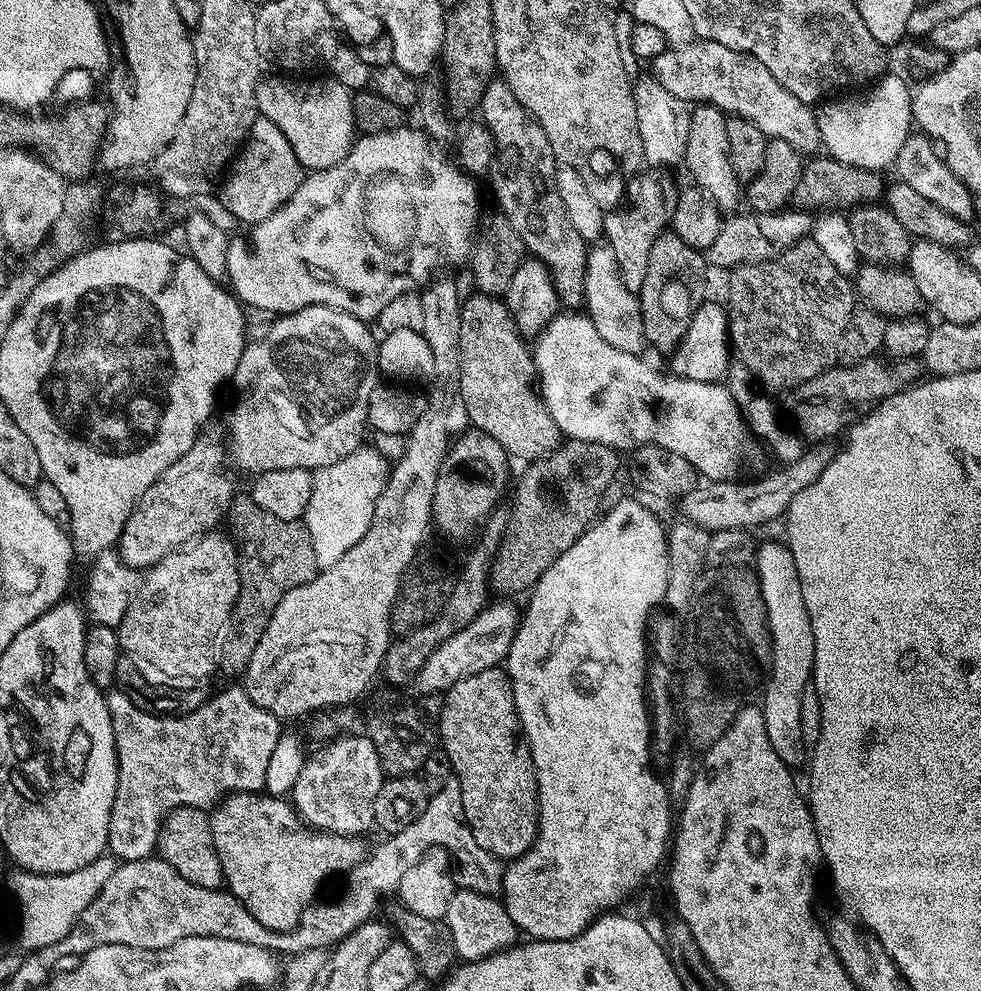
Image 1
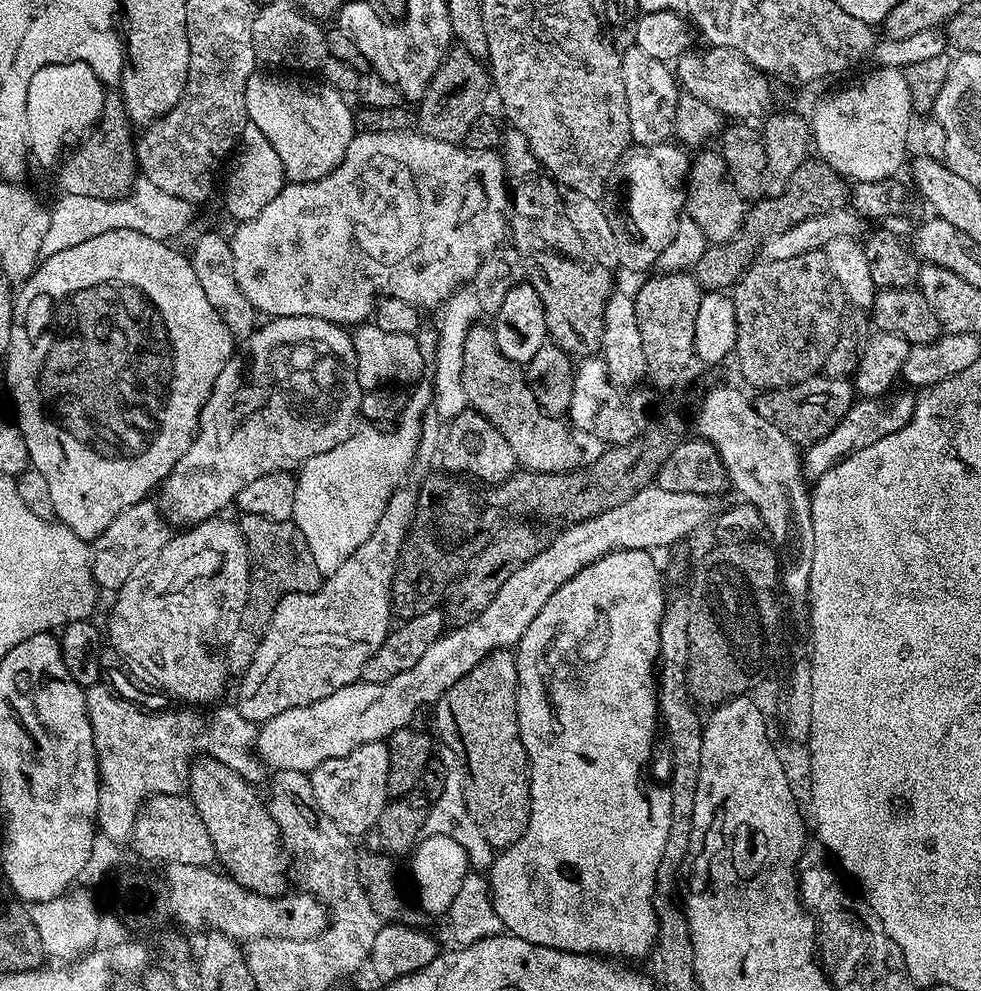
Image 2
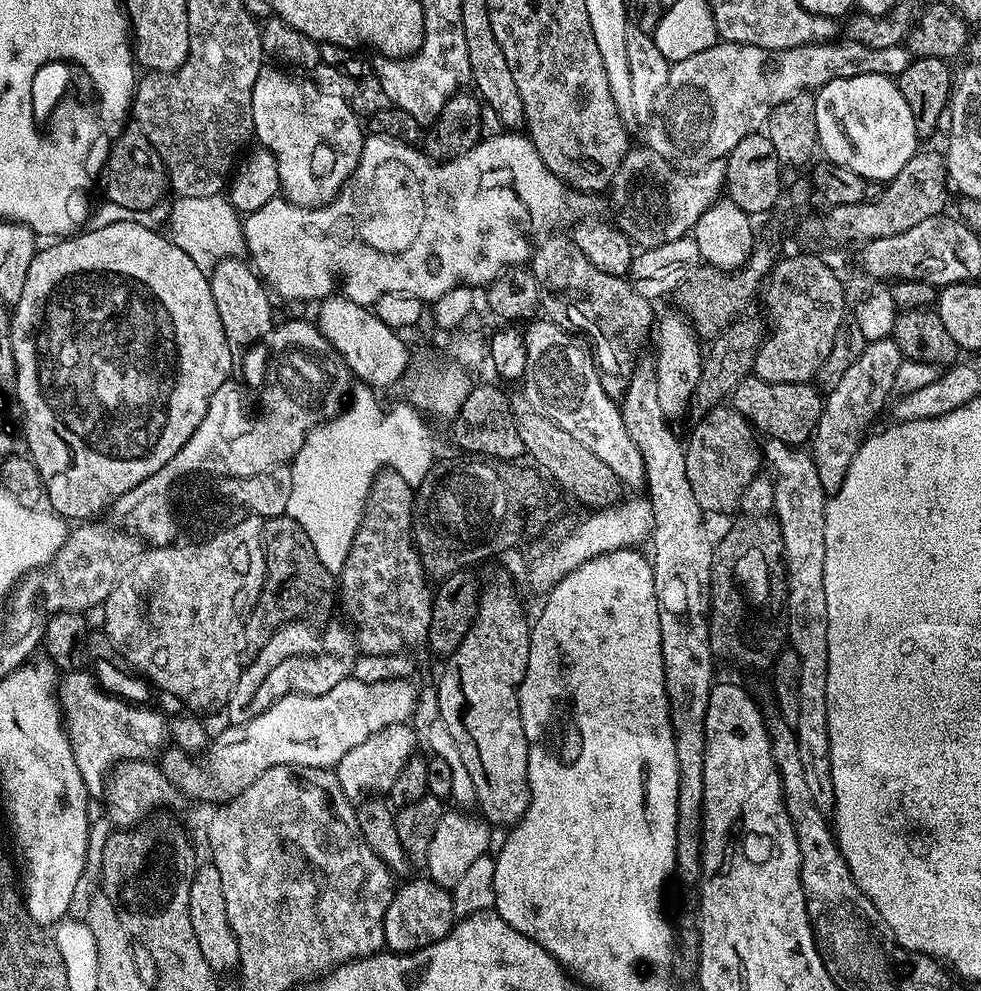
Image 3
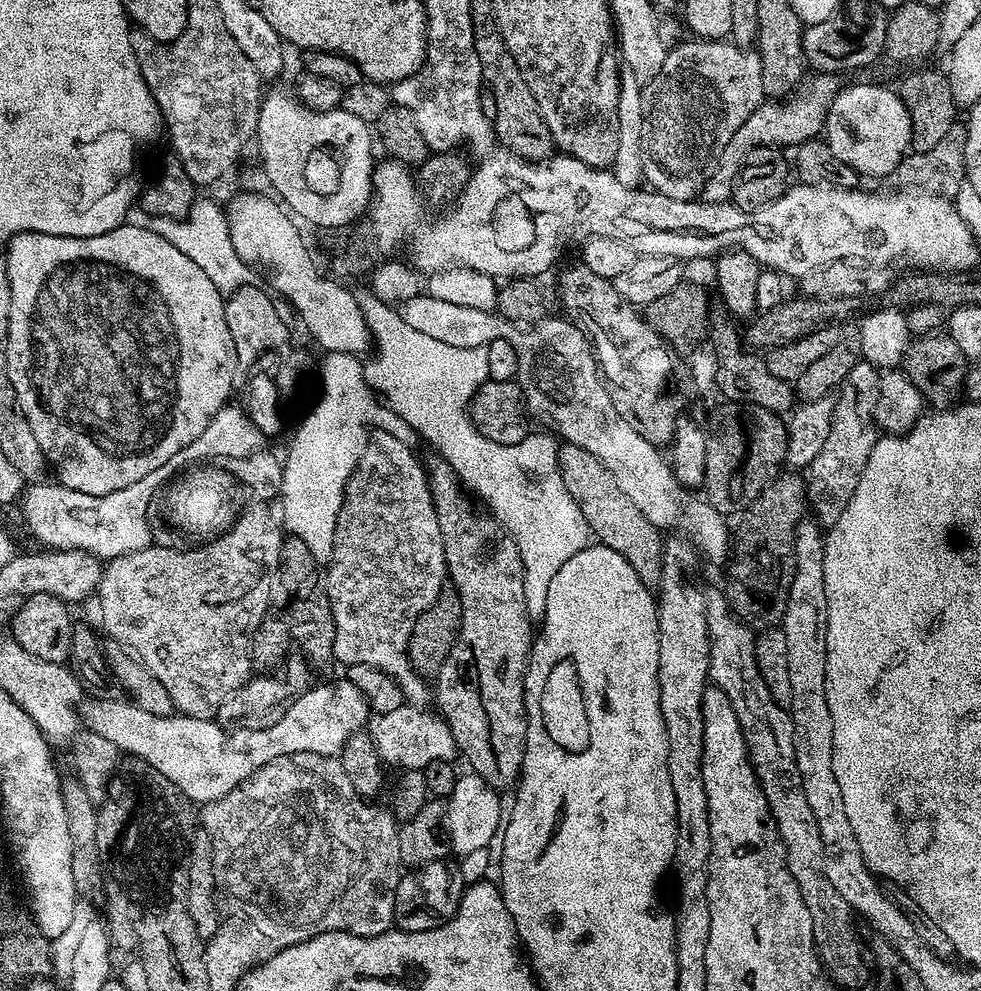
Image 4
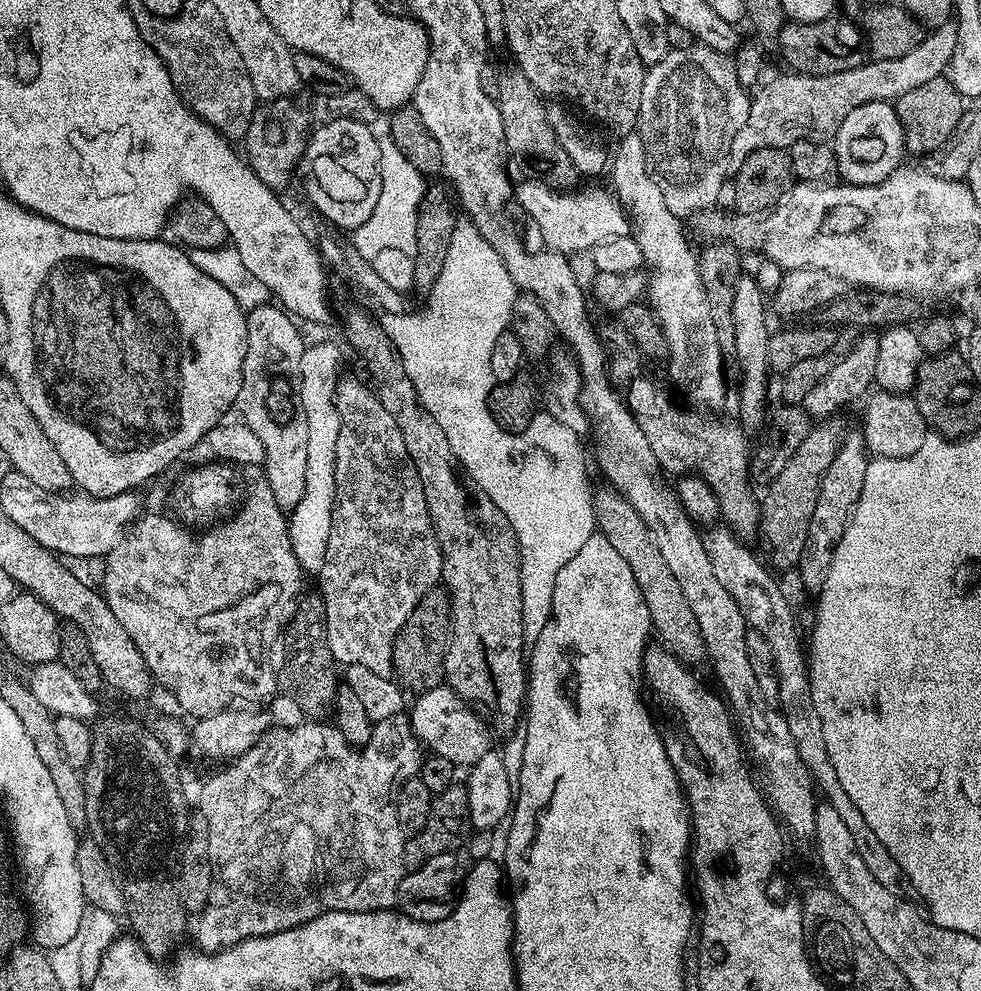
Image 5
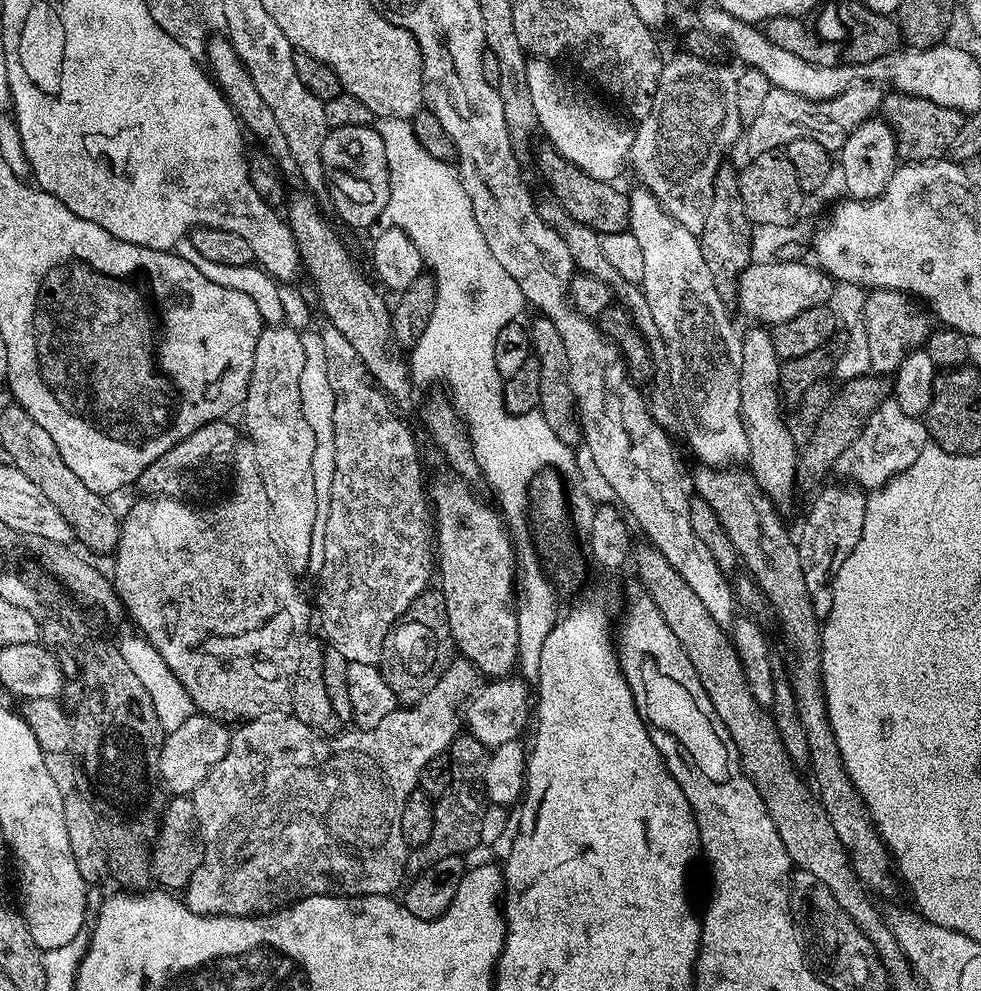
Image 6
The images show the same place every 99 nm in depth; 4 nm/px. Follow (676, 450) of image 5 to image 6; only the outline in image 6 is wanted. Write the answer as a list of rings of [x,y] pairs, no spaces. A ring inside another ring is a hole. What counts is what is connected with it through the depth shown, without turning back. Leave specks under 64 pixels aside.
[[[700,466],[697,469],[692,480],[690,476],[690,484],[695,495],[710,502],[714,514],[718,514],[718,522],[722,522],[722,530],[726,538],[730,538],[739,563],[748,567],[745,568],[747,575],[755,580],[762,594],[766,594],[775,619],[777,621],[780,619],[784,640],[788,643],[789,650],[792,651],[790,683],[798,706],[798,718],[806,730],[807,763],[812,764],[812,776],[816,779],[814,788],[818,793],[820,804],[826,810],[830,822],[833,823],[838,840],[842,842],[843,848],[847,851],[856,877],[871,893],[877,892],[880,896],[892,896],[896,892],[897,877],[895,875],[892,877],[888,873],[894,868],[893,861],[889,859],[889,850],[876,830],[868,808],[861,795],[858,794],[854,782],[850,782],[846,774],[842,754],[838,750],[838,742],[830,726],[828,707],[824,697],[824,676],[820,672],[822,670],[822,654],[820,653],[822,620],[815,616],[809,591],[806,590],[806,581],[802,576],[802,567],[796,549],[797,541],[792,536],[788,537],[787,530],[784,529],[776,514],[777,509],[760,489],[751,472],[737,470],[735,467]]]

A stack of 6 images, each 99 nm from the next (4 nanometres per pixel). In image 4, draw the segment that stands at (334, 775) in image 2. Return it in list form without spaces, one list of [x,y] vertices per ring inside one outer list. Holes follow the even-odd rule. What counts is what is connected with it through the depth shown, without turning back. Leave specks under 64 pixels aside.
[[[405,702],[398,710],[381,712],[370,720],[372,741],[376,753],[385,765],[393,764],[396,770],[422,770],[430,762],[455,761],[458,756],[456,739],[444,717],[435,711],[413,708]]]

